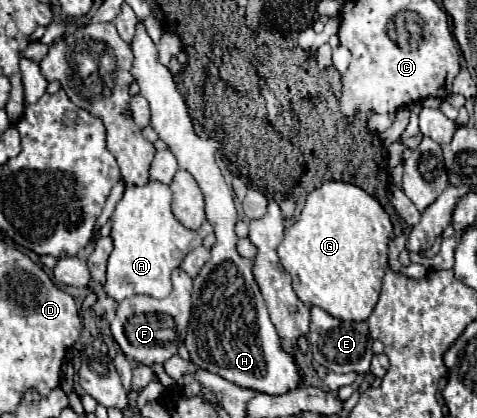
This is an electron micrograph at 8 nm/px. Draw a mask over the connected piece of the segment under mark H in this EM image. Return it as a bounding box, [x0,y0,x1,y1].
[132,22,302,394]

